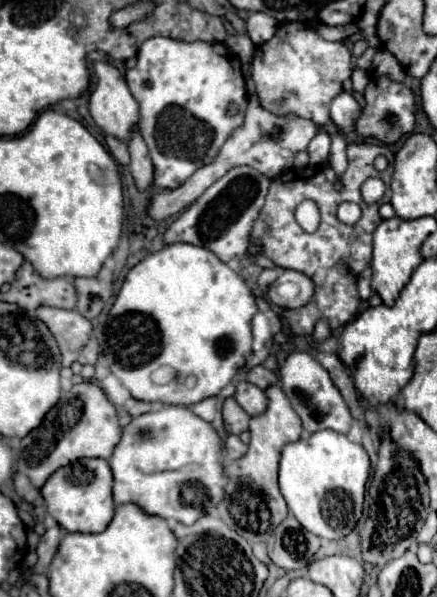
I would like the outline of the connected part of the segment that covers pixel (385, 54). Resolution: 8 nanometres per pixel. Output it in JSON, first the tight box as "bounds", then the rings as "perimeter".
{"bounds":[373,49,405,81],"perimeter":[[[379,49],[377,55],[375,55],[375,59],[373,59],[373,63],[375,63],[377,73],[389,75],[393,81],[403,81],[403,79],[405,79],[403,67],[399,67],[399,61],[397,61],[389,51]]]}

